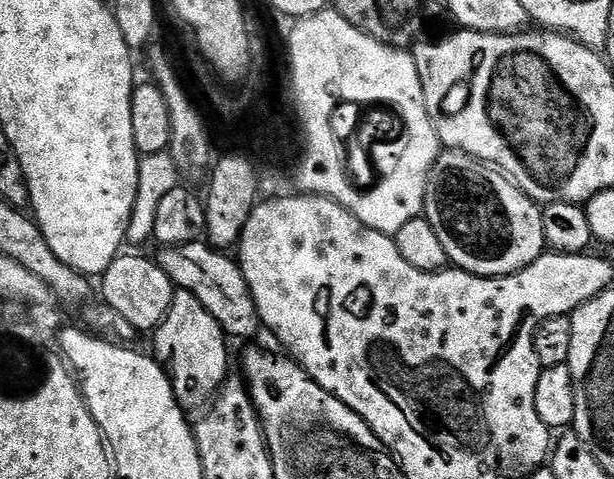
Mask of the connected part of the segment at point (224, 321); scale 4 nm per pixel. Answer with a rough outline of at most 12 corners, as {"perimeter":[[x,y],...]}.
{"perimeter":[[203,239],[158,263],[228,338],[261,329],[234,256]]}

